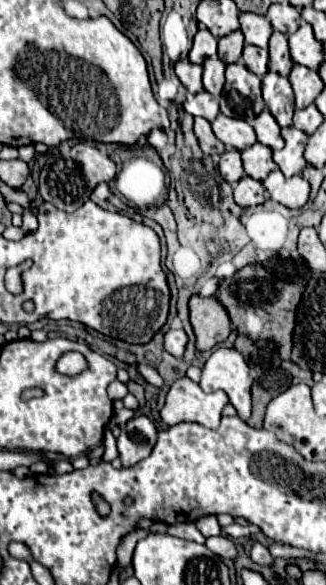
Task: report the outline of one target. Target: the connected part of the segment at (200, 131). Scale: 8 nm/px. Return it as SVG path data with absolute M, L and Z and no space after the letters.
M194 118L194 134L196 134L198 142L200 142L202 152L206 152L208 156L216 156L216 154L220 156L224 152L224 144L214 136L208 120Z

